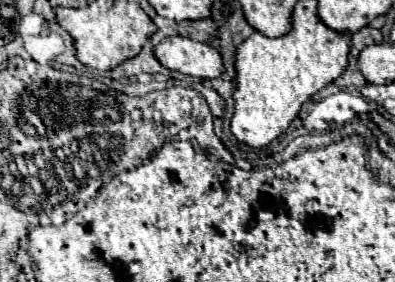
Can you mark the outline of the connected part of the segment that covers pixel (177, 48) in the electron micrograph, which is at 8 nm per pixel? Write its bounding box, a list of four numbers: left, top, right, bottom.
[156,35,224,79]

